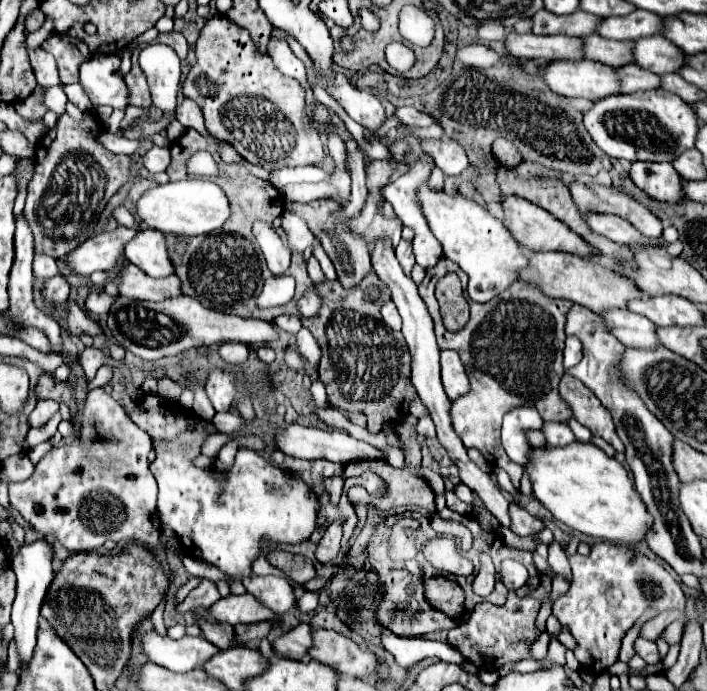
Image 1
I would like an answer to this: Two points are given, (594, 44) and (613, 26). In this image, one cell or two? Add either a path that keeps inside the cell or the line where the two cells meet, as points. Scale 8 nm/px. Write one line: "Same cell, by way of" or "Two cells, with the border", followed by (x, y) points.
Two cells, with the border (595, 32), (598, 35), (600, 35), (600, 37), (605, 37), (606, 39), (618, 41), (630, 40), (634, 42)

